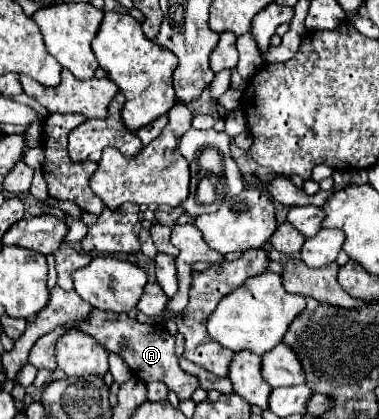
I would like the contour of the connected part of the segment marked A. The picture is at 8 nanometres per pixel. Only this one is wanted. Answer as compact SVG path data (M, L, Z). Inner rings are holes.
M96 310L84 320L82 324L74 326L76 330L82 330L84 334L90 334L98 344L102 344L108 352L120 354L122 360L132 368L134 374L138 374L144 382L162 382L168 386L168 390L176 392L180 400L190 400L192 392L198 388L198 378L184 372L178 366L178 358L174 354L174 336L166 332L162 326L152 324L140 324L136 318L130 318L128 314L116 314L116 312L104 312Z

